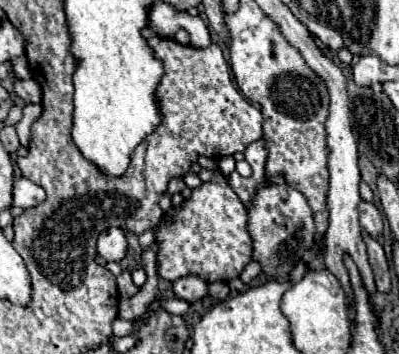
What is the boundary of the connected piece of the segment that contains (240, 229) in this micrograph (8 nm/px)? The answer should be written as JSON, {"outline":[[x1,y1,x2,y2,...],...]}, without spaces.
{"outline":[[215,161,215,167,211,169,213,177,207,183,201,183,197,189,191,191,191,197,187,197,179,207,169,207,161,223,155,231,155,243,157,243,157,275,167,281,177,281,187,275,197,275,205,283,215,281,231,281,241,275,245,265,251,261,251,245,249,245,249,233,245,229,247,225,247,213,241,199,235,195,235,191,229,187,227,179,223,177,219,163]]}

